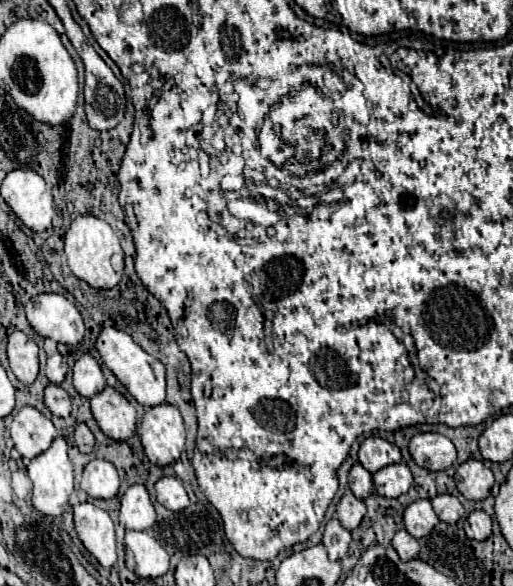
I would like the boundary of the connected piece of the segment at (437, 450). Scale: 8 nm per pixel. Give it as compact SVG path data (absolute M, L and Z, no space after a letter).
M436 432L416 434L410 440L410 454L420 468L426 468L430 472L446 470L456 462L454 444Z

